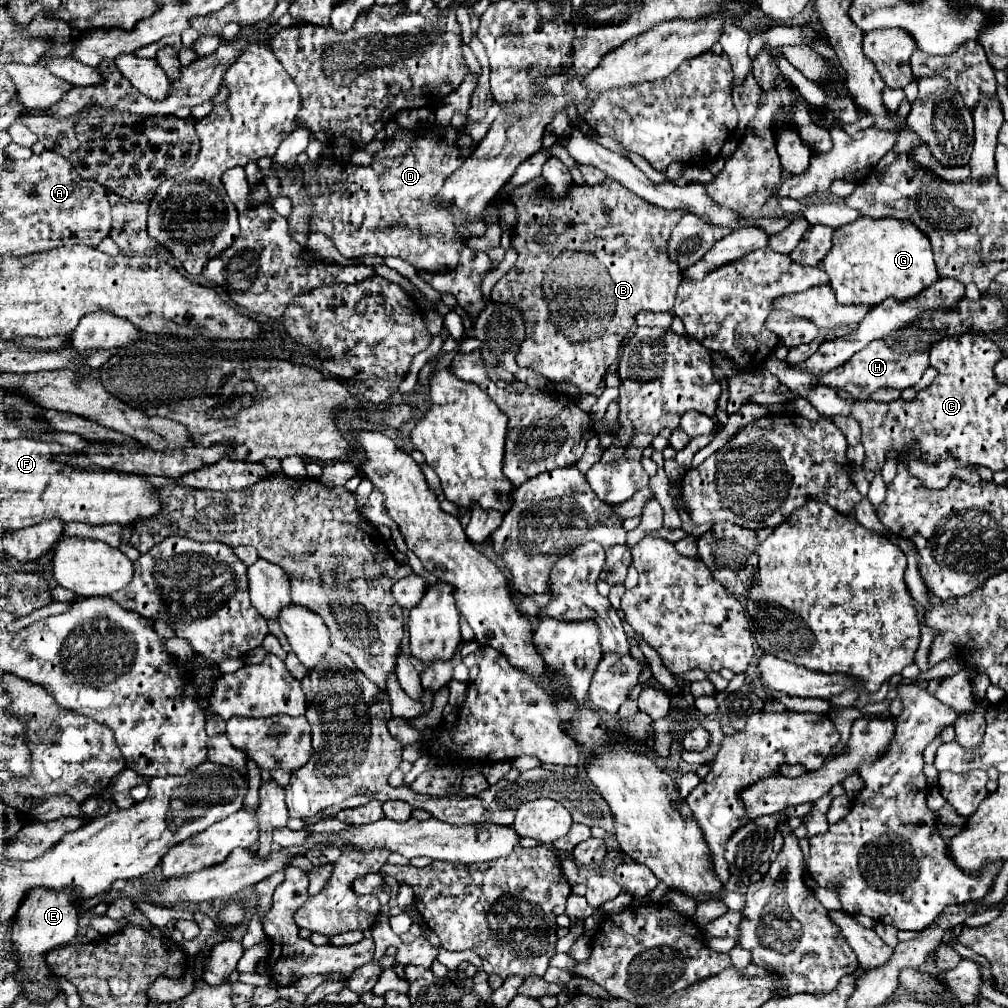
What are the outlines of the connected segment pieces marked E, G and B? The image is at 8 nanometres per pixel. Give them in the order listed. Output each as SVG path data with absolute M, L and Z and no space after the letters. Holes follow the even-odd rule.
M33 890L25 902L21 902L21 910L13 922L13 948L19 954L19 964L23 966L21 986L27 992L27 998L39 1004L47 1004L55 994L57 986L47 980L51 970L45 964L45 954L55 946L63 946L77 934L81 902L69 902L69 890L61 890L61 894L53 894L53 890Z
M859 216L855 222L835 228L833 232L833 248L827 252L823 260L823 270L829 274L831 288L837 294L841 304L865 304L869 308L881 304L885 298L909 300L929 288L933 282L939 280L937 268L933 264L933 254L929 246L929 238L917 230L911 222L897 220L897 218L867 218Z
M535 178L527 184L515 186L503 200L511 202L515 206L515 216L517 222L513 226L513 234L511 234L511 244L517 248L519 258L515 262L515 266L493 286L491 298L495 302L507 302L509 306L517 306L523 310L525 316L525 326L527 326L527 336L519 348L517 354L517 364L519 366L529 366L533 370L537 370L541 376L545 376L549 382L557 382L557 384L571 384L577 386L581 390L581 394L591 394L595 390L601 388L603 376L607 374L607 370L619 360L619 348L623 344L623 340L627 338L627 334L633 330L635 326L635 314L639 310L649 310L649 312L669 312L673 310L673 300L675 300L675 290L683 278L681 270L669 262L667 258L667 240L671 230L675 228L675 224L681 220L681 216L689 214L687 210L665 210L659 208L655 204L649 204L647 200L635 196L631 190L627 190L623 184L619 184L617 180L607 178L603 184L597 186L587 186L587 184L571 184L569 196L565 198L541 198L541 202L537 202L537 198L533 198L533 194L541 188L541 178ZM559 368L569 376L569 378L559 378Z

